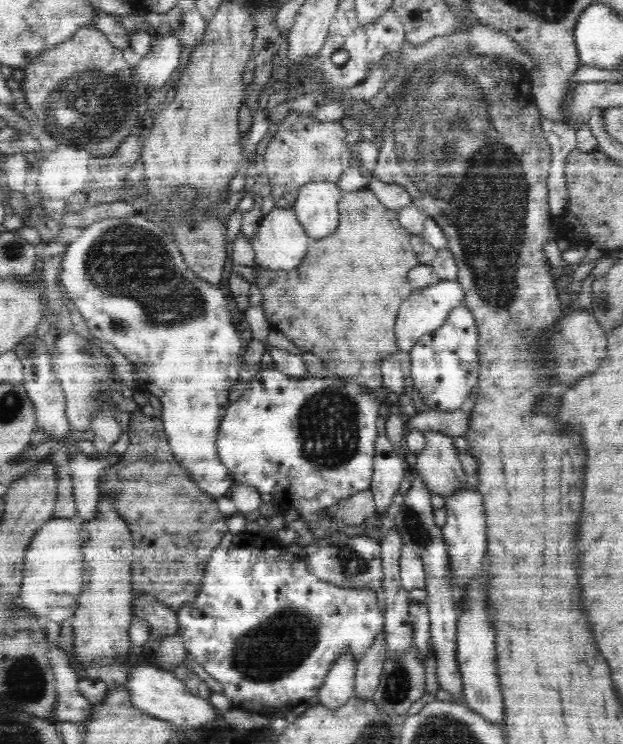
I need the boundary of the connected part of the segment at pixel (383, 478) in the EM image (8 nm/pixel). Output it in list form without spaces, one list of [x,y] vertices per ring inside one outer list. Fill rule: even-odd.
[[[379,433],[375,446],[374,473],[371,491],[376,502],[376,517],[386,516],[392,499],[403,492],[405,459],[400,457],[392,442],[384,433]]]

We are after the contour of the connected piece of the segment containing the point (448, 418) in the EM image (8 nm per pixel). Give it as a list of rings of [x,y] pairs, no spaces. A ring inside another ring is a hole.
[[[460,409],[456,412],[440,412],[428,410],[418,412],[413,417],[407,417],[409,430],[436,431],[440,434],[465,436],[468,432],[469,412]]]

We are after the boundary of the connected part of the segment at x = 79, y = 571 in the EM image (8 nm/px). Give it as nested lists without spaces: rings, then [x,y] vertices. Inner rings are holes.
[[[54,517],[44,526],[40,526],[24,557],[24,572],[21,580],[20,600],[28,610],[36,610],[40,618],[46,621],[62,623],[70,618],[76,610],[74,604],[64,602],[64,606],[56,604],[56,596],[60,600],[62,594],[70,594],[72,598],[64,596],[64,600],[78,600],[84,584],[84,556],[82,556],[82,536],[80,521],[72,518]]]

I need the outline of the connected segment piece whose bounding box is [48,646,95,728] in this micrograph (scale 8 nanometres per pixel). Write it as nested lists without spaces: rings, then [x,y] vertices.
[[[56,646],[48,650],[48,658],[54,669],[56,683],[56,705],[54,712],[60,722],[74,722],[83,728],[90,720],[91,712],[95,707],[85,696],[77,691],[78,681],[82,678],[67,652]]]

